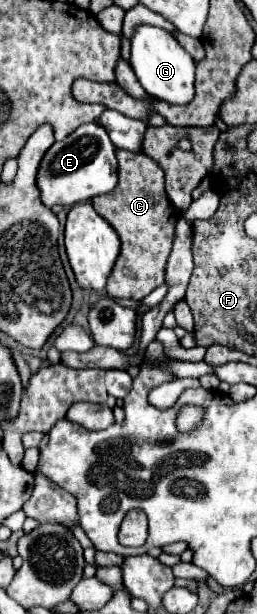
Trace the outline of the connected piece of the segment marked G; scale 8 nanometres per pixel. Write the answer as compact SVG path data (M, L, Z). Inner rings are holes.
M151 25L137 27L131 39L131 67L143 89L165 103L187 105L195 97L195 61L167 31Z

